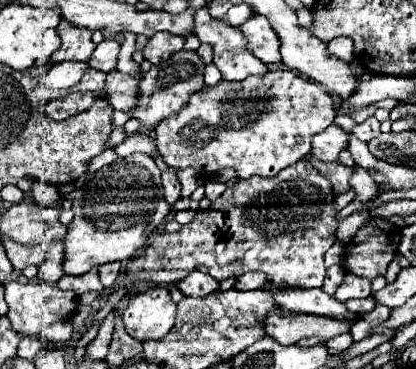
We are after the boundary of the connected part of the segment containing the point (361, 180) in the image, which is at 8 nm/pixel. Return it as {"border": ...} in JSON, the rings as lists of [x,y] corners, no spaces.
{"border":[[[355,166],[355,168],[353,168],[353,174],[351,174],[349,184],[351,184],[351,188],[357,192],[357,200],[351,202],[349,206],[345,206],[345,208],[337,214],[337,220],[343,220],[343,218],[347,218],[349,214],[361,210],[363,204],[369,202],[369,200],[377,194],[377,184],[375,184],[375,180],[373,180],[373,178],[369,176],[369,172],[367,172],[365,168],[361,168],[361,166]]]}

